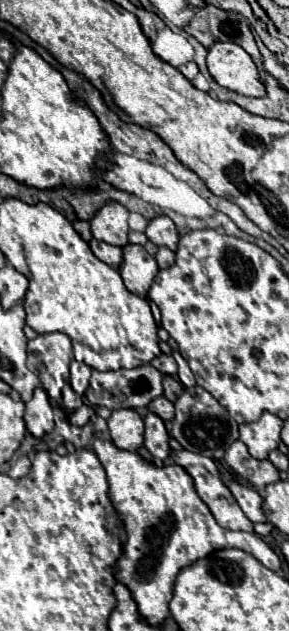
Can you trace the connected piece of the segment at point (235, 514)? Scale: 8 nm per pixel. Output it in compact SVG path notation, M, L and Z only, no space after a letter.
M172 450L167 460L162 462L162 464L179 464L179 466L183 466L191 474L199 498L209 506L209 510L215 516L215 520L217 520L219 526L223 526L227 530L243 530L243 532L251 532L253 530L253 522L243 514L243 510L239 508L237 500L233 498L233 494L229 492L229 488L223 484L221 474L217 470L217 464L211 458L195 454L195 452L189 452L189 450Z

